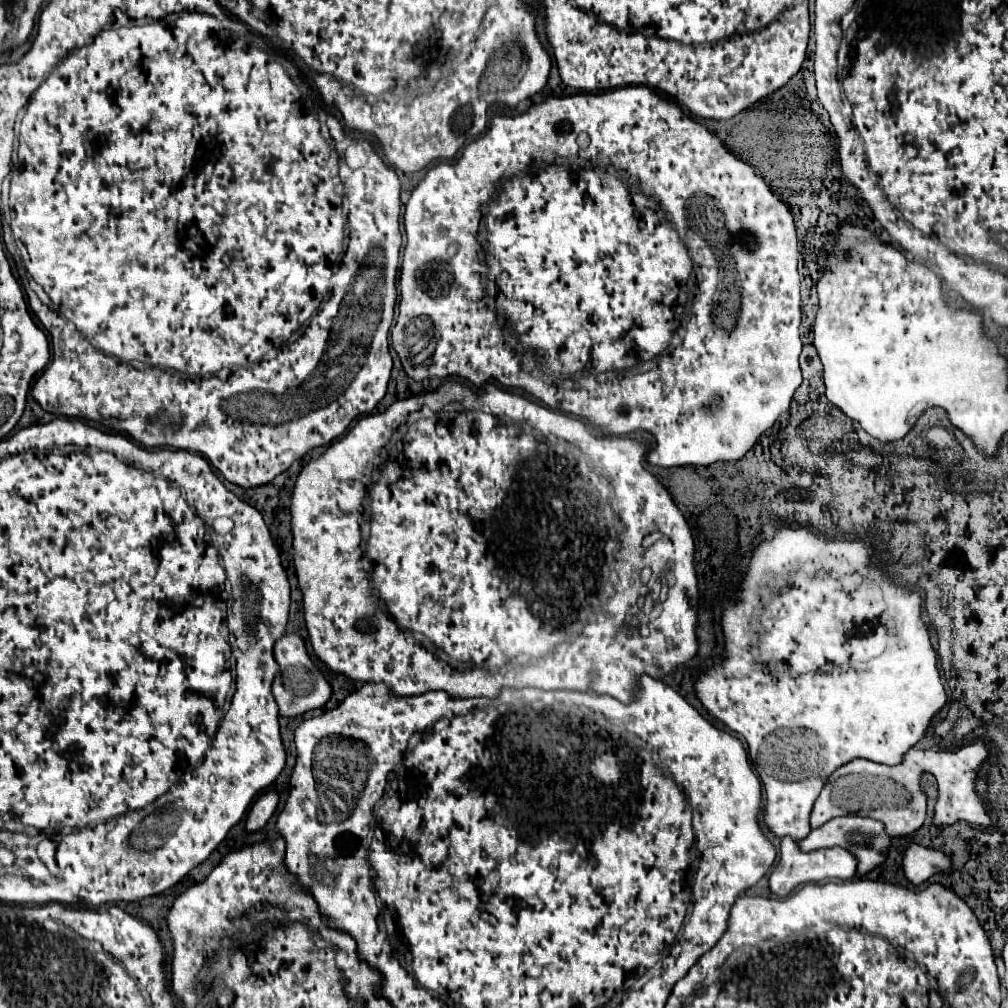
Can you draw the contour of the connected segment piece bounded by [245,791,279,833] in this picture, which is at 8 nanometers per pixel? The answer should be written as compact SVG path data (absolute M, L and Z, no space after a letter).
M267 791L265 795L261 795L261 797L253 803L253 807L251 807L249 815L247 815L245 831L253 833L253 831L263 829L263 825L265 825L265 823L269 821L269 817L273 815L277 803L279 803L279 797L277 797L275 791Z

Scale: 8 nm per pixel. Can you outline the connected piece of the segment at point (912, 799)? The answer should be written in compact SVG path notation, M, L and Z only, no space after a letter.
M981 740L962 746L957 751L935 751L935 749L911 749L903 763L889 767L873 763L867 759L853 759L851 763L839 767L825 783L821 795L817 797L811 811L811 829L825 825L827 821L843 815L871 817L885 823L891 837L907 837L921 829L925 823L927 795L921 787L921 775L929 771L937 779L937 801L933 809L933 825L953 825L957 821L977 823L981 827L991 827L991 817L977 797L975 779L983 763L989 759L990 744Z

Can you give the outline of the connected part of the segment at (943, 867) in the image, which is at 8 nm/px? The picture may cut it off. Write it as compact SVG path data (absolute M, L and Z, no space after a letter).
M911 845L903 857L903 869L913 885L921 885L937 873L949 875L953 865L949 855L945 855L943 851L927 849L923 845Z

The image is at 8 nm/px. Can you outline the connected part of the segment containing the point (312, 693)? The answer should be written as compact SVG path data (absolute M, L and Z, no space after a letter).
M285 633L277 643L275 643L275 661L279 665L279 671L273 679L273 697L279 707L281 717L297 717L303 715L311 709L321 709L325 703L331 699L331 685L325 679L325 675L313 665L305 641L299 633Z

